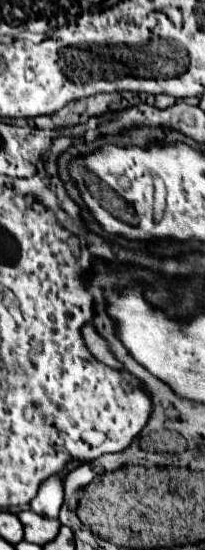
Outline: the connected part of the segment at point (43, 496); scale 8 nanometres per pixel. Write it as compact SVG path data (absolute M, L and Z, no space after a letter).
M67 472L55 474L51 478L47 478L37 496L31 500L31 510L37 512L39 516L47 516L47 518L57 518L59 516L59 508L63 504L63 476Z

